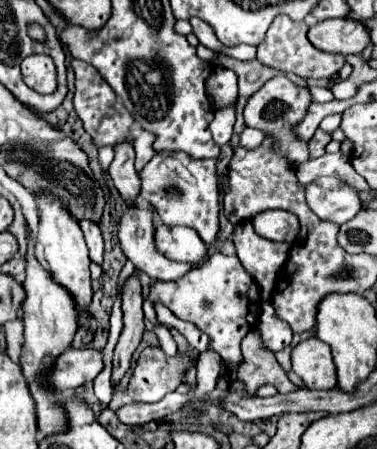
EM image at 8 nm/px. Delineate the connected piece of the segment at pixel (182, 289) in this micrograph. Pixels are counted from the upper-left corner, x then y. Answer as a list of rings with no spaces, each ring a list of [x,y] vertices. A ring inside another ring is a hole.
[[[216,251],[204,263],[188,271],[180,281],[154,283],[150,297],[144,301],[146,319],[152,323],[154,301],[162,301],[179,319],[190,321],[200,331],[204,331],[210,337],[210,351],[216,351],[224,361],[238,363],[242,359],[240,341],[256,325],[258,319],[260,289],[236,255],[222,255],[220,251]]]

